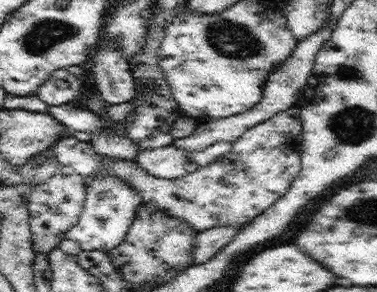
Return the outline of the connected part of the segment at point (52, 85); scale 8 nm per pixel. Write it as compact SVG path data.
M58 70L54 78L50 78L50 82L40 88L38 96L50 106L66 106L74 104L82 90L84 84L70 70Z

